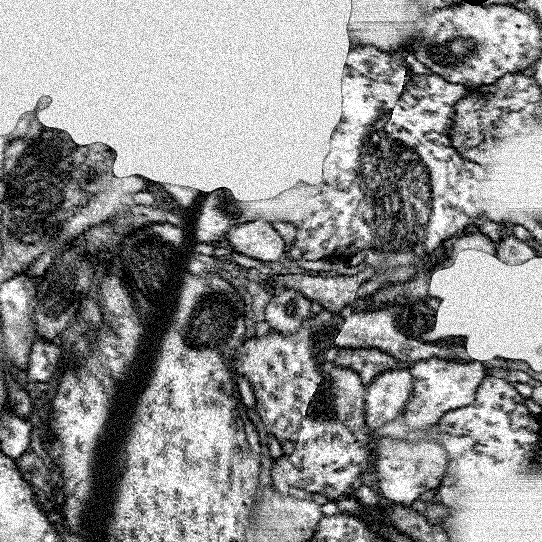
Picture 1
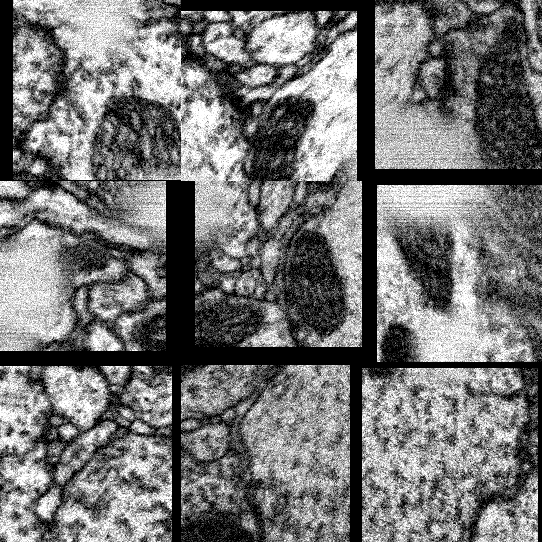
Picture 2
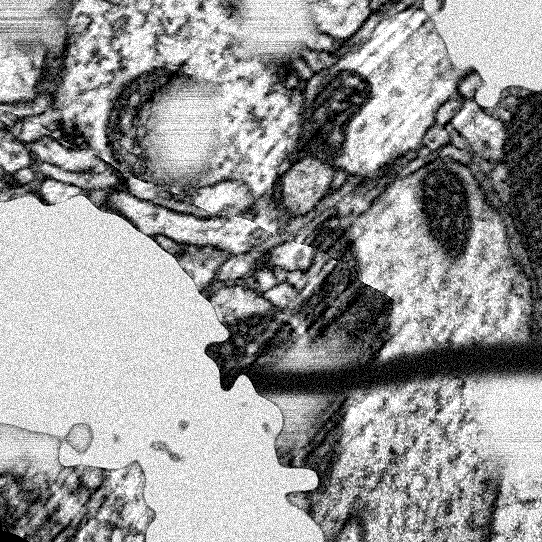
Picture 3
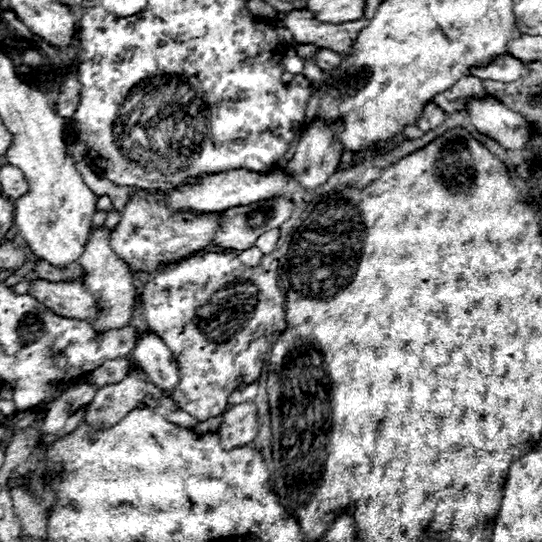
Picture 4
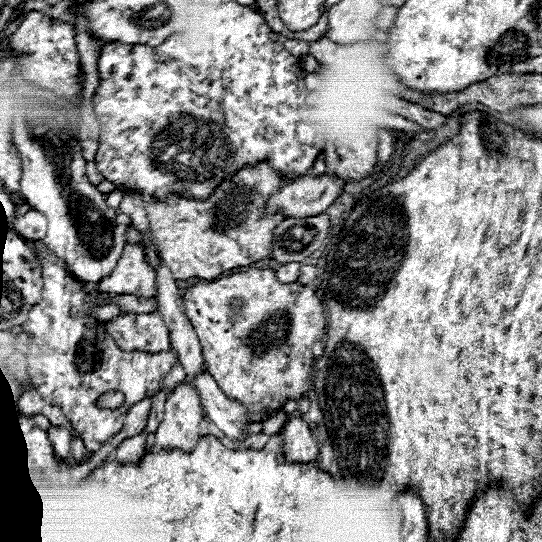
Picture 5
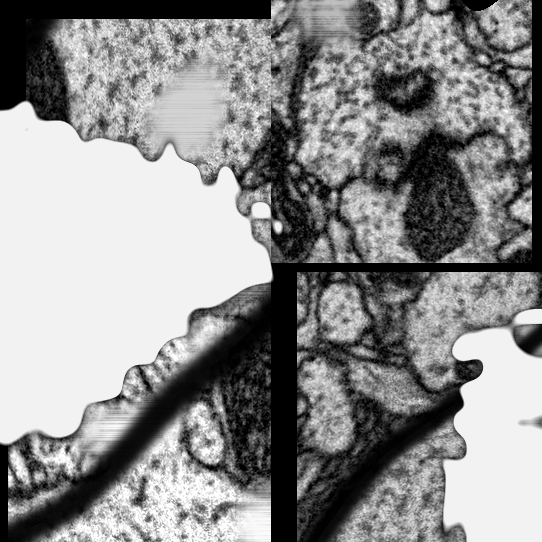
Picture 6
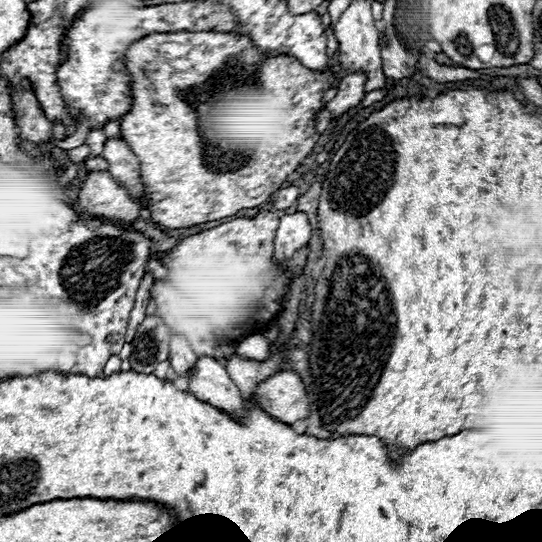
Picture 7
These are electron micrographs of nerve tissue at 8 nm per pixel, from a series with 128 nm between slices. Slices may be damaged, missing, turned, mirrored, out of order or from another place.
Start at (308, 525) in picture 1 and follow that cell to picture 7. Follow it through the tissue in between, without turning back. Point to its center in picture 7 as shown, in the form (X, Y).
(282, 398)

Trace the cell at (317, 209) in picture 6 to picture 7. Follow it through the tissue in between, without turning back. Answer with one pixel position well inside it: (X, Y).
(97, 138)

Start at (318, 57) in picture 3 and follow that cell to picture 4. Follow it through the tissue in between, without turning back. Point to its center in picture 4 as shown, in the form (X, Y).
(327, 60)

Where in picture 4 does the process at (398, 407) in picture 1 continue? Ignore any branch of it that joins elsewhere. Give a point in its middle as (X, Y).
(151, 354)

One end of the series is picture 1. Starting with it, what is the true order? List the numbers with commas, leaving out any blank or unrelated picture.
1, 2, 3, 4, 5, 6, 7

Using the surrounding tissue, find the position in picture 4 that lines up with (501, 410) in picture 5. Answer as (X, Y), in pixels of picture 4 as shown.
(470, 412)

